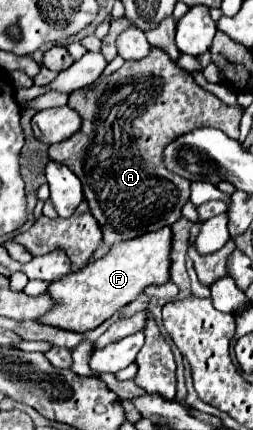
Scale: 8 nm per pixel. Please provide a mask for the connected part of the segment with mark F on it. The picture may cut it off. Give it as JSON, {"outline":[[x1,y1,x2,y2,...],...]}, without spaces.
{"outline":[[163,226,163,230,141,234,131,242,119,242,119,246,111,246,103,258,89,262,83,270,79,270,79,274,67,274,51,282,49,294,55,300,55,308,39,318,39,322,75,332,97,328,117,310,143,294,147,286,167,284,171,280,171,242,171,226]]}

